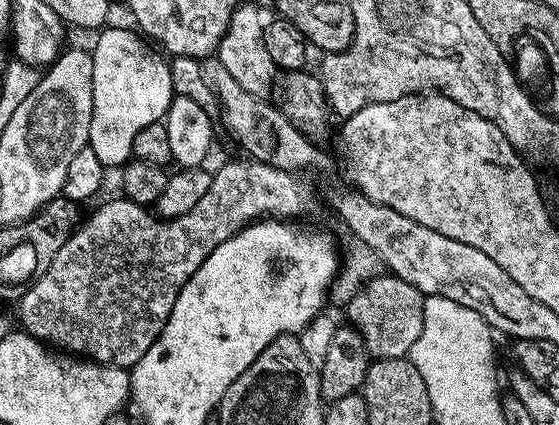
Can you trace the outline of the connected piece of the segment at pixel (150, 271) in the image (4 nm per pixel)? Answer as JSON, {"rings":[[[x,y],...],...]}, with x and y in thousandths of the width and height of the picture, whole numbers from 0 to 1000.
{"rings":[[[431,374],[401,388],[392,405],[385,402],[379,412],[379,438],[372,438],[365,466],[358,466],[358,475],[351,475],[351,485],[343,485],[343,494],[336,494],[336,504],[322,504],[306,518],[292,518],[277,506],[267,487],[224,466],[209,466],[211,471],[197,471],[191,480],[179,482],[156,518],[152,511],[145,527],[127,546],[114,569],[114,579],[107,579],[107,598],[100,598],[100,607],[93,607],[93,626],[86,626],[86,635],[79,635],[79,645],[72,645],[66,664],[38,696],[36,713],[30,718],[30,722],[34,720],[32,734],[39,741],[38,769],[61,798],[75,802],[91,821],[109,824],[113,831],[131,833],[140,842],[166,847],[172,856],[199,856],[202,866],[227,871],[238,866],[243,852],[250,852],[250,842],[258,842],[258,833],[265,833],[265,814],[272,814],[284,786],[290,784],[290,769],[301,758],[301,748],[308,739],[308,720],[315,720],[315,701],[326,675],[336,664],[336,654],[343,654],[343,645],[351,645],[351,635],[358,635],[365,607],[372,607],[372,598],[379,598],[379,588],[386,588],[386,579],[394,579],[394,569],[408,569],[408,560],[420,555],[429,539],[470,513],[533,513],[526,508],[537,506],[553,485],[555,452],[547,445],[546,428],[540,426],[546,421],[535,419],[528,407],[501,400],[494,391],[479,391],[463,376]]]}

